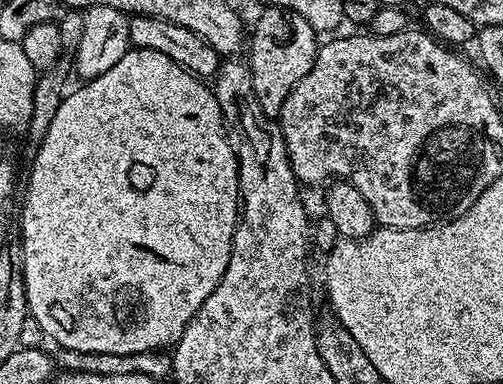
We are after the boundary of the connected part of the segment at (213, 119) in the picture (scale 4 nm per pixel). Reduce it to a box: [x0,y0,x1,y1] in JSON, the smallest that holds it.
[19,47,242,355]

